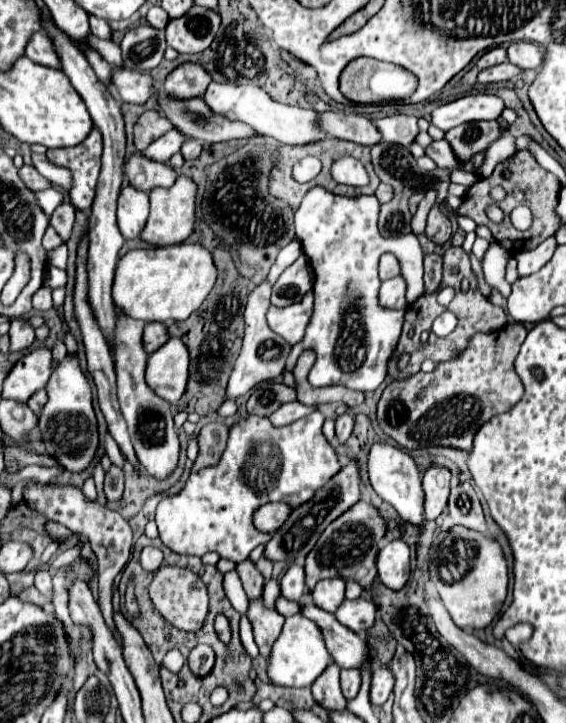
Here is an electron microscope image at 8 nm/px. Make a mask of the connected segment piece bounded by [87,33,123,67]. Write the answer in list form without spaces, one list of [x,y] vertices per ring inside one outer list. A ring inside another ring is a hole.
[[[89,33],[89,37],[87,37],[87,43],[89,43],[93,49],[97,49],[97,51],[101,53],[101,57],[103,57],[109,65],[113,65],[113,67],[123,67],[119,45],[115,45],[113,41],[107,41],[107,39],[93,37],[91,33]]]

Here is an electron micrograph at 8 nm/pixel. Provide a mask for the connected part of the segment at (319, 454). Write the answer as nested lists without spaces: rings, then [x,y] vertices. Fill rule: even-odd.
[[[319,411],[285,427],[273,427],[261,417],[247,417],[235,423],[221,461],[189,475],[181,493],[163,497],[157,505],[155,521],[159,539],[181,555],[201,557],[209,551],[217,551],[221,557],[235,563],[245,561],[257,545],[265,545],[269,537],[273,537],[253,525],[253,511],[259,505],[285,501],[291,507],[299,507],[341,469],[333,447],[323,437],[322,426],[323,415]],[[271,447],[275,453],[271,453]]]

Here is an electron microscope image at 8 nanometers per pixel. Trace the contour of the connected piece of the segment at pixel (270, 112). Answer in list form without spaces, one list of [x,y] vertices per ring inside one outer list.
[[[211,81],[203,99],[213,109],[213,113],[223,115],[231,121],[239,119],[239,121],[251,125],[257,133],[275,137],[277,141],[287,143],[287,145],[305,145],[305,143],[315,143],[315,141],[321,141],[327,137],[315,121],[317,111],[277,103],[259,85],[229,85],[229,83]]]

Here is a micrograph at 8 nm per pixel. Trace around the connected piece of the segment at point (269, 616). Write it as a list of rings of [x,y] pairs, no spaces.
[[[263,597],[249,599],[249,609],[247,609],[245,615],[251,621],[255,643],[259,645],[261,655],[267,659],[269,653],[271,653],[271,647],[273,647],[275,639],[279,637],[279,633],[283,629],[285,617],[279,615],[275,609],[265,607]]]

